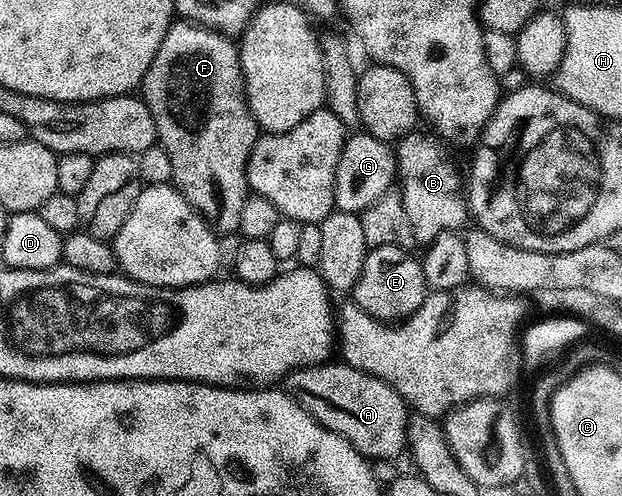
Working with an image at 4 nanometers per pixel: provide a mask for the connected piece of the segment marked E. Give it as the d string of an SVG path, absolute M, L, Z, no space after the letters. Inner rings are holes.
M384 246L378 250L370 249L365 259L365 267L361 273L359 284L351 292L352 301L363 312L382 324L401 324L422 313L427 301L425 285L425 267L417 262L408 250L400 250L397 246Z

